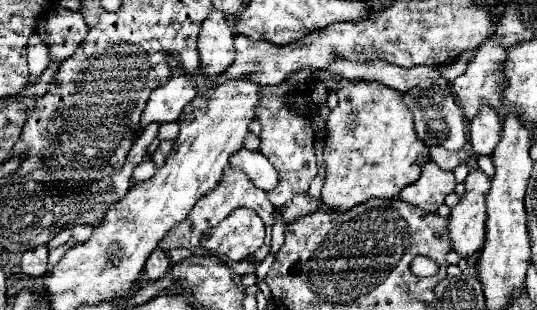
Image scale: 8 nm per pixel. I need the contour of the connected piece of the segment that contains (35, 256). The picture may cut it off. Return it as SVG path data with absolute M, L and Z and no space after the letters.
M37 246L35 250L27 250L21 258L21 268L27 276L43 276L47 270L47 246Z

